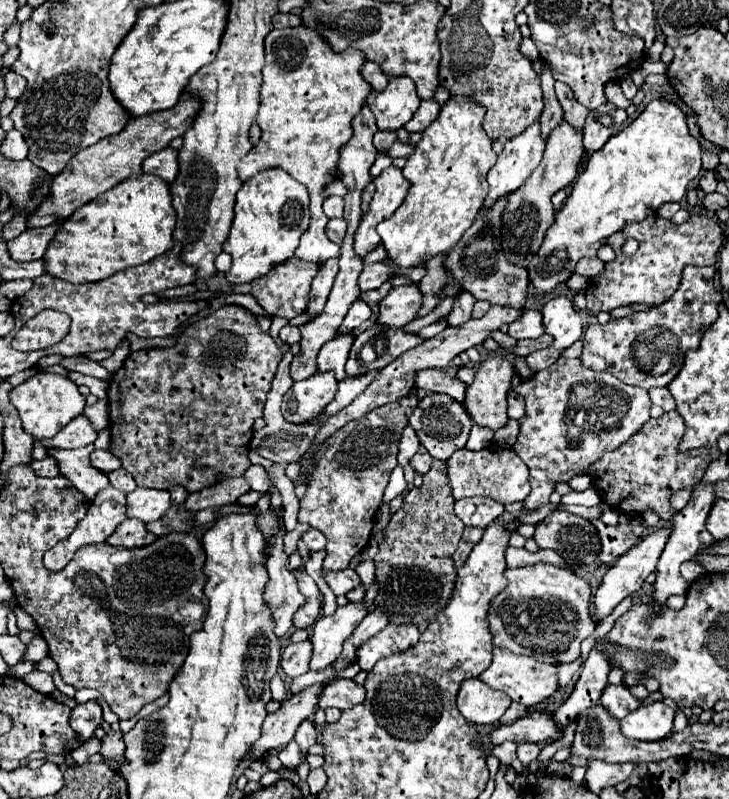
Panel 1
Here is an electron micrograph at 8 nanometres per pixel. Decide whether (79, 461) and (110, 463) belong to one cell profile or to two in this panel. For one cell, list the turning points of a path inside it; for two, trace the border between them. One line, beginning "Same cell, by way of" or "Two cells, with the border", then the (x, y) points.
Two cells, with the border (94, 450), (90, 454), (90, 462), (92, 468), (95, 468), (97, 469), (97, 471), (100, 471), (101, 473), (104, 473), (108, 476)

